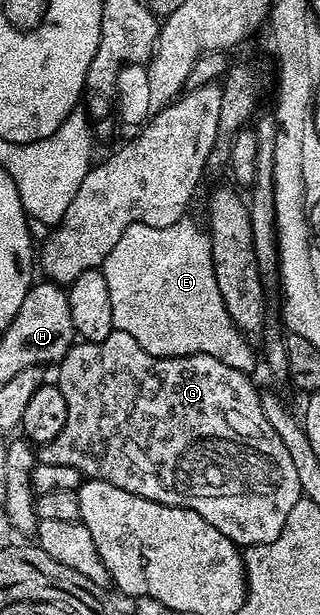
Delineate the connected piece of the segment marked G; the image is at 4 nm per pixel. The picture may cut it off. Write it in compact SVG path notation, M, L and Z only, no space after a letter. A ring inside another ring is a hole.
M116 331L102 341L74 343L59 362L59 369L61 374L55 377L55 383L63 391L63 399L67 399L67 423L63 423L63 431L59 431L51 443L40 446L40 463L63 463L66 467L75 467L86 478L115 483L115 487L123 487L123 491L131 491L131 495L195 511L203 515L211 527L219 527L219 531L223 531L223 535L227 535L227 539L231 539L238 547L271 543L283 531L283 523L287 523L291 507L295 507L295 503L303 497L299 474L295 472L295 463L291 463L287 447L283 447L283 439L279 439L271 423L267 423L267 415L263 415L261 393L253 386L254 378L250 374L235 367L227 367L227 363L206 353L196 353L190 357L156 357L143 351L143 347L139 347L131 335Z

